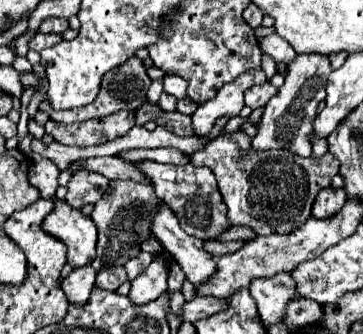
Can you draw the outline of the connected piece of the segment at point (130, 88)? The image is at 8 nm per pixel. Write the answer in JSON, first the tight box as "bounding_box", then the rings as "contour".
{"bounding_box":[20,56,150,124],"contour":[[[132,56],[122,66],[116,66],[114,70],[110,70],[110,72],[106,72],[102,76],[100,92],[98,92],[96,100],[90,106],[82,106],[78,110],[54,110],[50,106],[50,102],[48,102],[48,82],[46,80],[38,82],[38,80],[34,80],[34,76],[36,74],[32,74],[32,72],[20,72],[22,90],[30,88],[34,92],[44,92],[44,100],[40,102],[40,110],[46,112],[52,120],[64,122],[64,124],[68,124],[68,122],[82,122],[82,120],[90,120],[90,118],[102,118],[106,114],[112,114],[112,112],[118,112],[118,110],[136,110],[136,108],[140,108],[146,102],[146,90],[150,86],[150,78],[146,74],[146,68],[144,68],[142,60],[138,60],[136,56]]]}

